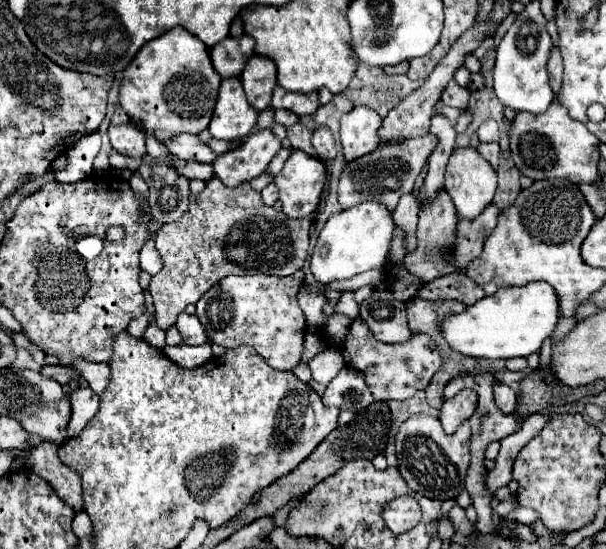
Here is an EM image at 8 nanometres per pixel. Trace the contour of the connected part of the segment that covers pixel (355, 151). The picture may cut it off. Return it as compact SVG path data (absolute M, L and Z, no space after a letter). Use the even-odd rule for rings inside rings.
M356 106L340 118L340 142L346 160L354 160L378 148L380 116L368 106Z

